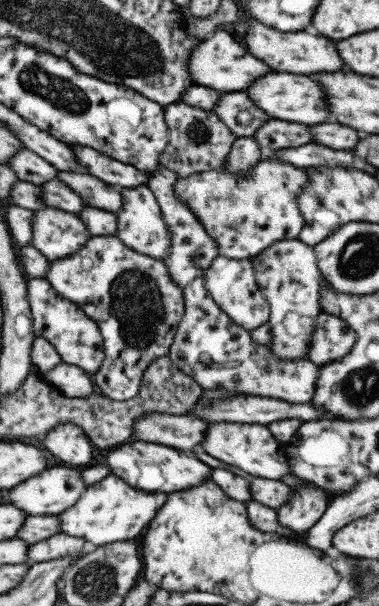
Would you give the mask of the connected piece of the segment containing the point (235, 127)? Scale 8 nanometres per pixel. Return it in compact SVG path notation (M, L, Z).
M245 91L221 93L213 111L237 137L253 136L255 130L272 119Z

